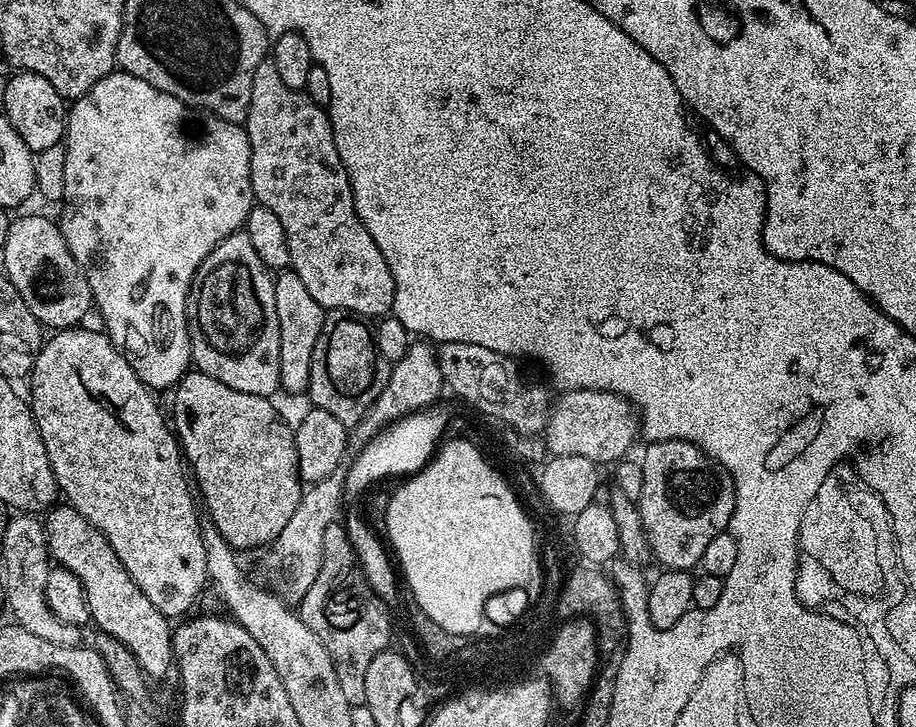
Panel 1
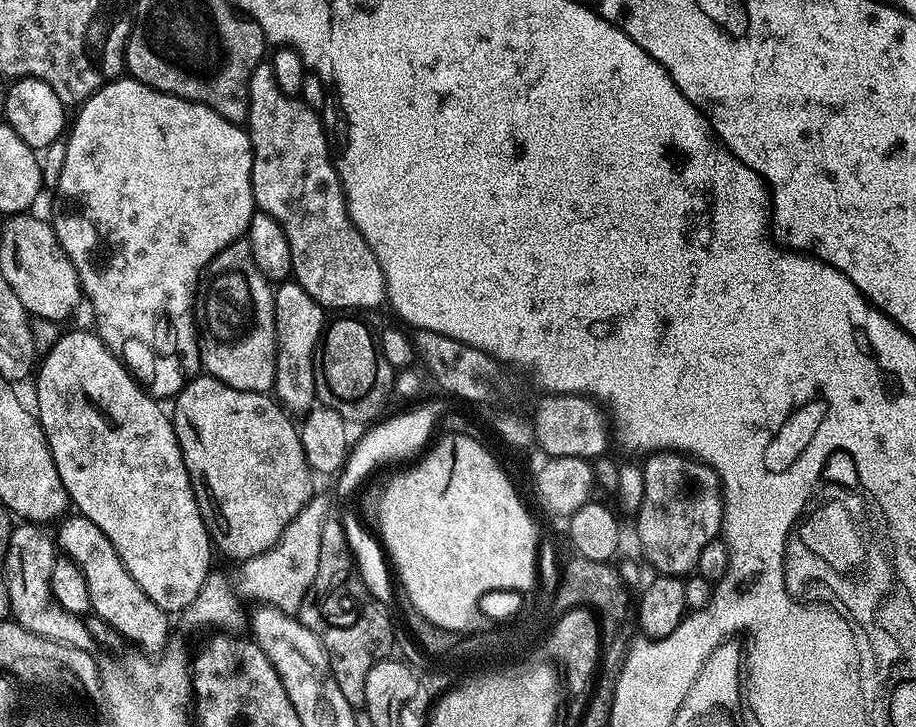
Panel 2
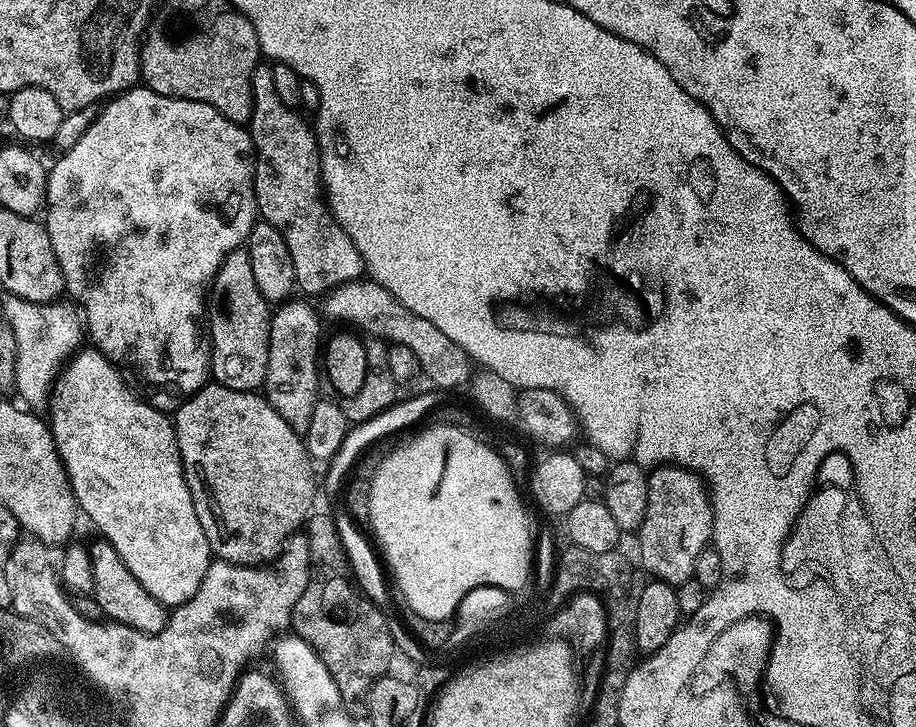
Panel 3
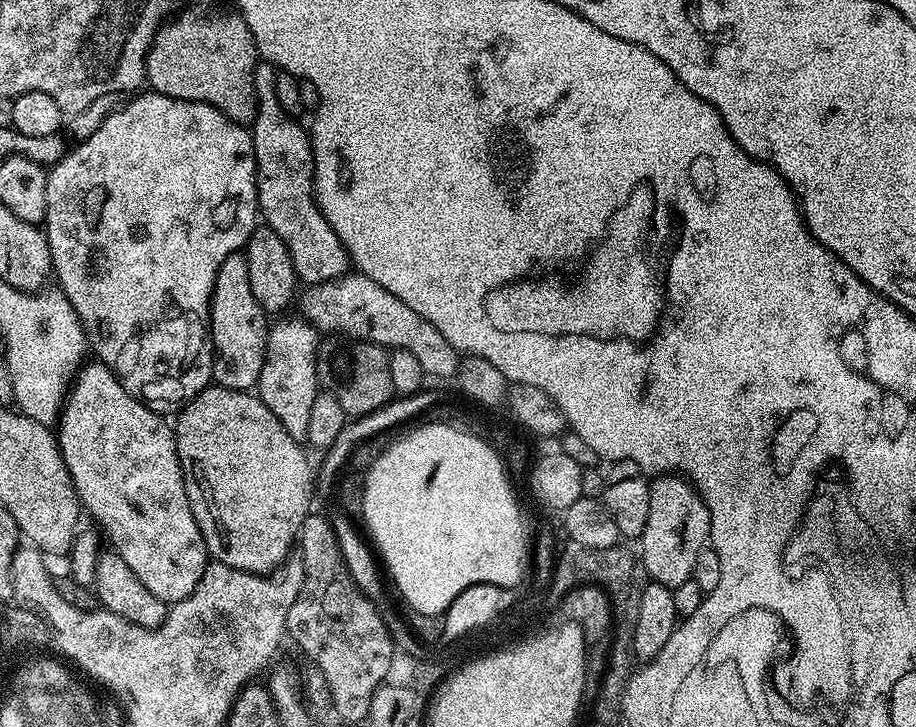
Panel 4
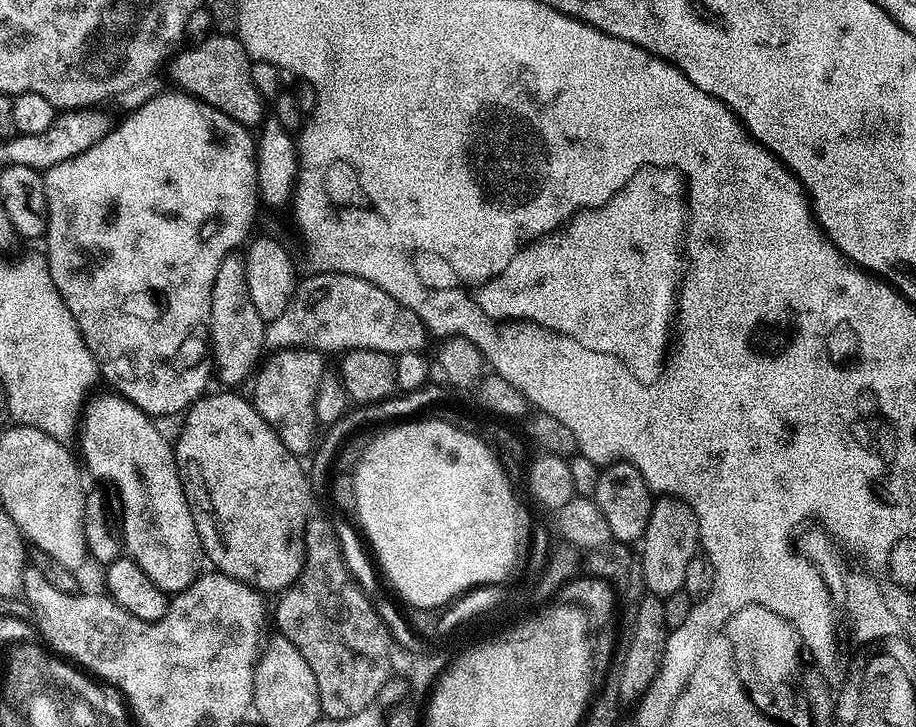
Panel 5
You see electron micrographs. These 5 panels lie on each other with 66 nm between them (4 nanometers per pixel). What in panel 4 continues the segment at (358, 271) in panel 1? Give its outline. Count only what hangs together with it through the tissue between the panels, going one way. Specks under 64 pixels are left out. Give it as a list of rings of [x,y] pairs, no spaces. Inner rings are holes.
[[[260,62],[256,65],[256,73],[254,74],[254,82],[256,83],[256,117],[252,119],[250,131],[252,134],[252,145],[256,151],[256,203],[258,205],[259,215],[262,217],[263,223],[267,227],[274,230],[274,234],[278,234],[278,238],[282,238],[282,242],[286,242],[286,250],[290,250],[290,258],[294,262],[294,270],[296,271],[296,279],[305,285],[311,286],[321,284],[322,281],[337,280],[338,277],[345,275],[349,271],[350,261],[348,252],[344,248],[343,242],[338,238],[338,234],[334,234],[334,230],[330,226],[330,222],[326,222],[326,218],[321,214],[320,207],[316,204],[316,198],[312,190],[312,179],[314,178],[314,162],[312,161],[312,141],[309,133],[299,123],[297,117],[286,114],[286,110],[282,110],[282,106],[276,97],[276,73],[277,65],[267,62]]]

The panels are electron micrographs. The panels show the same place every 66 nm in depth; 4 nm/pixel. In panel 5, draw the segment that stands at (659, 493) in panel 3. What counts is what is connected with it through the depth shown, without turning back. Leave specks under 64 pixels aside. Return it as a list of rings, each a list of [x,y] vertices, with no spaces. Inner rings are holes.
[[[657,503],[650,514],[650,522],[644,531],[642,547],[644,553],[639,553],[638,559],[644,571],[644,582],[649,593],[661,598],[667,598],[681,591],[686,578],[686,566],[698,554],[698,533],[700,527],[696,521],[694,510],[687,506],[667,508]]]

